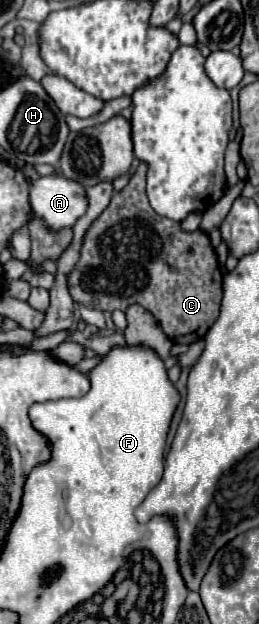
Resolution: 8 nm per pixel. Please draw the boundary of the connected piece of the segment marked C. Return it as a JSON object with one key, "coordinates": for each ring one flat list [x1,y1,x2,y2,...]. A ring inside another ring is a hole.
{"coordinates":[[141,162,137,166,135,176,131,176,129,184,111,198,109,206,87,230,81,248,81,258,73,274,69,276,69,292,75,302,103,312,125,312,131,304,139,304,155,316,155,320,161,324,163,332,171,342,189,346,191,342,203,338,209,326,219,316,223,274,219,270,219,262,209,244,207,234,203,234,201,230,187,234,179,228,179,222,159,216,149,206,149,200,145,196,145,174,147,164]]}

